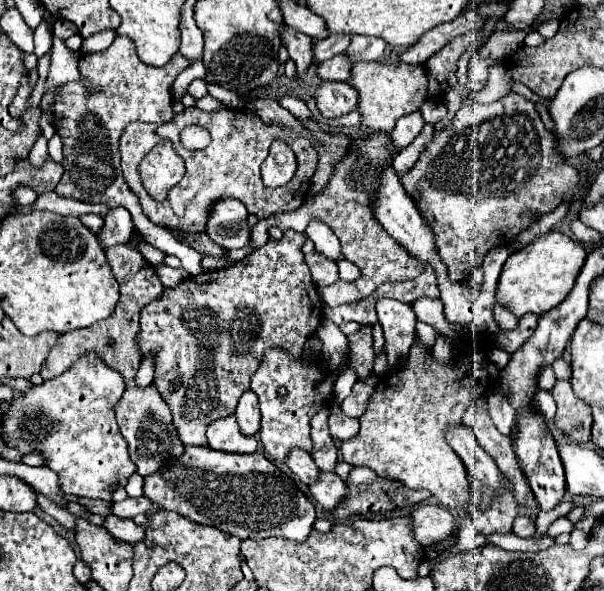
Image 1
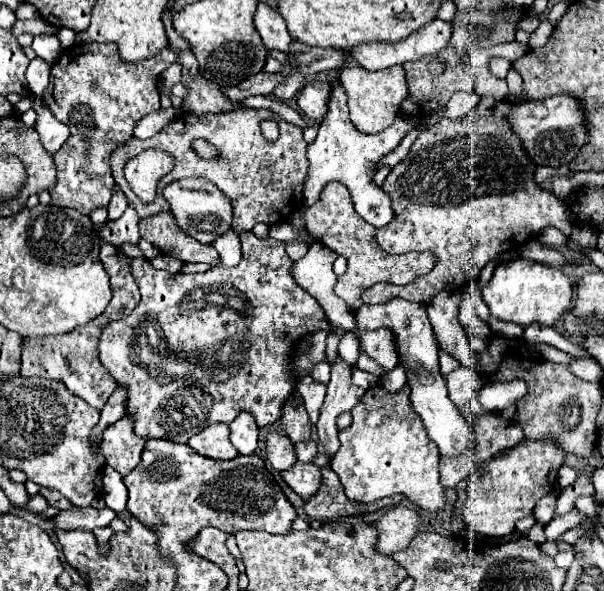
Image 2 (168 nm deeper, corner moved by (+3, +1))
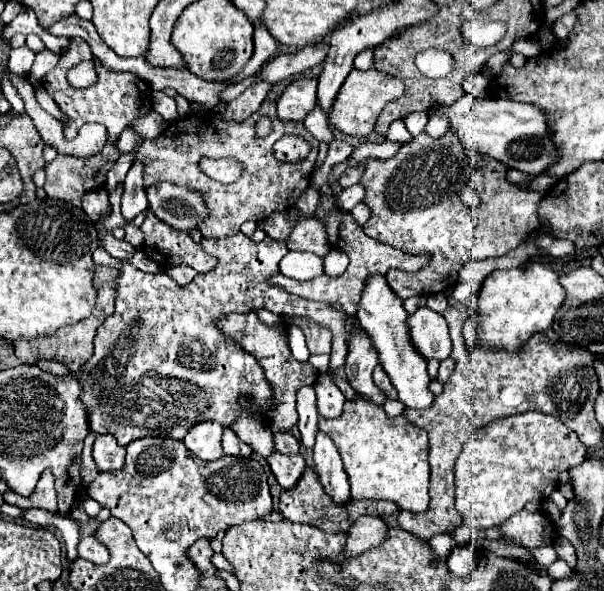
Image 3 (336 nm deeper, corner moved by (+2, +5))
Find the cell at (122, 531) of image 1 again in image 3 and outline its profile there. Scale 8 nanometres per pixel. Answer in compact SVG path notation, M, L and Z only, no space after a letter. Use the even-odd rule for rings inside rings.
M86 536L78 542L78 556L84 558L84 560L90 560L94 564L106 564L108 558L110 558L110 552L94 536Z

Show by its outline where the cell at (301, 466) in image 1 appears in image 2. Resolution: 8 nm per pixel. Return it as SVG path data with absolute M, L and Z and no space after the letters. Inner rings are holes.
M269 432L267 436L267 458L271 462L271 466L279 472L285 472L289 468L293 468L293 464L297 464L297 454L295 454L295 446L291 444L291 440L279 432Z

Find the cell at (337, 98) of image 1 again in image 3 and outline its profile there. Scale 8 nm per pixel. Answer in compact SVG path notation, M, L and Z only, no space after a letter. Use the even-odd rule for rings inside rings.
M302 76L290 82L276 102L278 120L282 122L304 120L306 114L316 104L316 86L318 86L318 80L312 76Z

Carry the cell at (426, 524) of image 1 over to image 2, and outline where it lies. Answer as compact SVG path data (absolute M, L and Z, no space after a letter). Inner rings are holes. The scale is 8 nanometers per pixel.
M395 506L381 520L377 520L377 526L379 526L377 548L385 554L393 554L409 546L409 542L419 534L423 518L417 510L411 510L407 506Z

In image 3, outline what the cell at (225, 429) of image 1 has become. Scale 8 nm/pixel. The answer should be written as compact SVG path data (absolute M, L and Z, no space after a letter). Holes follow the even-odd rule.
M200 422L188 430L182 442L200 460L218 460L222 456L222 446L220 446L222 432L224 426L218 422Z

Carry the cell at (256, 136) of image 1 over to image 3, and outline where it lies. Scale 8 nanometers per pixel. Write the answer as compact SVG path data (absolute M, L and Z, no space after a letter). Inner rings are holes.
M264 102L262 108L258 108L258 112L254 112L254 116L250 116L250 120L244 120L242 124L222 124L218 116L208 112L200 116L206 124L206 128L202 128L204 132L194 132L194 120L196 120L194 114L186 118L188 120L172 122L158 138L142 140L136 160L142 160L146 164L144 186L150 186L152 182L170 182L179 186L185 185L189 189L198 190L204 194L209 216L207 220L197 225L197 229L205 238L222 238L238 234L240 226L246 220L260 222L272 212L282 212L294 206L298 196L308 188L312 168L318 156L318 140L304 128L302 122L290 122L290 124L278 122L274 102ZM262 116L268 116L272 122L272 132L266 138L260 138L256 134L256 122ZM284 134L296 134L310 142L312 150L304 162L286 164L274 158L272 146ZM204 156L206 158L236 158L242 164L244 172L232 184L218 184L218 181L210 180L198 168L198 162Z

